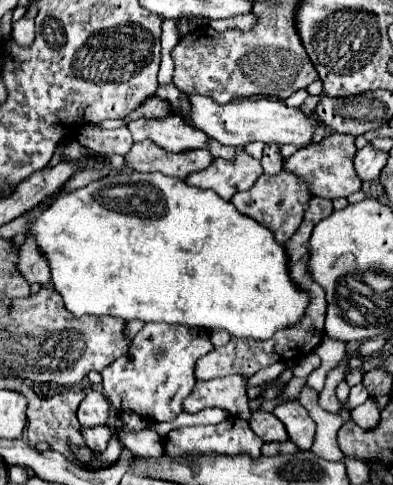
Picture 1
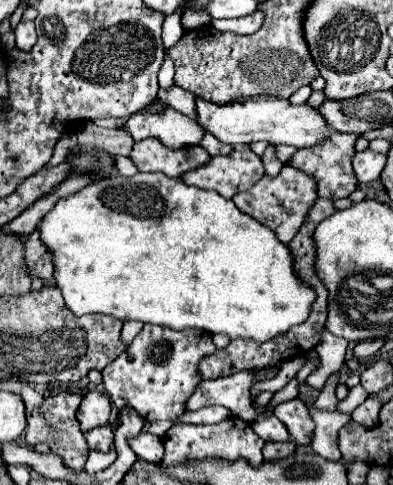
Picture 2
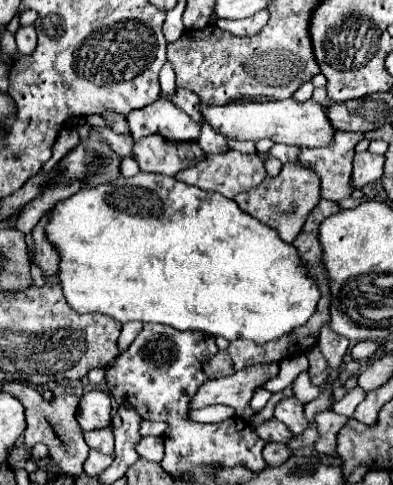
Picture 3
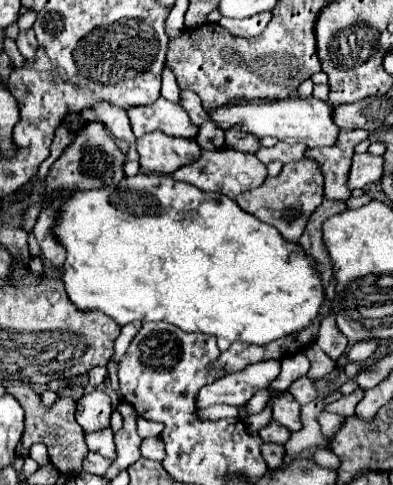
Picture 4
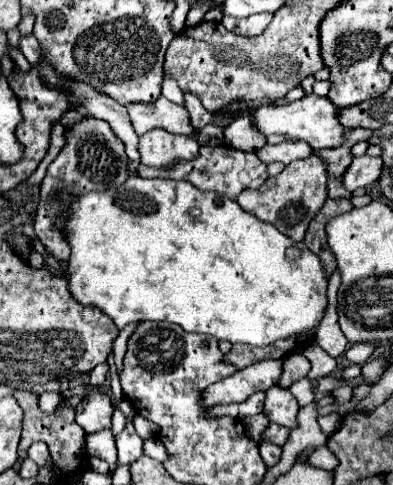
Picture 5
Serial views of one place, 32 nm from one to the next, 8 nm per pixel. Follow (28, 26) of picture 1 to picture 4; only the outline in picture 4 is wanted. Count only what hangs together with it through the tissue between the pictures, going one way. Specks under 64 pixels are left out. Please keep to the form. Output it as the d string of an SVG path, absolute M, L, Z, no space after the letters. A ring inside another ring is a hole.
M34 30L20 32L20 34L18 34L16 44L18 44L18 50L22 52L22 56L24 56L26 60L34 60L34 58L36 58L34 54L36 54L38 42L36 42L36 36L34 36Z

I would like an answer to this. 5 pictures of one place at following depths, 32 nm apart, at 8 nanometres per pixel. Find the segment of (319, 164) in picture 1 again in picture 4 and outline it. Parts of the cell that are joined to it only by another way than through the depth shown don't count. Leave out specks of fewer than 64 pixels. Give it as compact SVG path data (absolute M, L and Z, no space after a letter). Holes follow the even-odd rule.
M342 130L338 144L330 148L312 148L308 158L314 158L322 166L324 174L324 194L330 200L348 200L350 190L346 188L346 176L352 164L354 146L370 136L368 130Z

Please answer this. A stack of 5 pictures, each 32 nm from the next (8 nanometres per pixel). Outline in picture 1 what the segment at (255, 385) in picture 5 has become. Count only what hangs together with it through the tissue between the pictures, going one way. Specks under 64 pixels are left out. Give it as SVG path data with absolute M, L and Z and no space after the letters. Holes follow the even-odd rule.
M226 376L204 380L194 386L192 394L184 400L186 412L198 412L204 408L226 408L232 416L242 420L252 418L252 410L248 406L248 378L246 376Z

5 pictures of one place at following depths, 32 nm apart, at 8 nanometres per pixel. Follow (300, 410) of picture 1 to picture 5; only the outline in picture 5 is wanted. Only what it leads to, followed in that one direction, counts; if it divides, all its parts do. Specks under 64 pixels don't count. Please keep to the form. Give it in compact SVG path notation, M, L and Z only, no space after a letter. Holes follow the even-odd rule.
M272 386L266 390L266 400L264 400L264 414L270 422L294 428L296 426L296 414L298 414L298 402L294 394L288 388L282 386Z

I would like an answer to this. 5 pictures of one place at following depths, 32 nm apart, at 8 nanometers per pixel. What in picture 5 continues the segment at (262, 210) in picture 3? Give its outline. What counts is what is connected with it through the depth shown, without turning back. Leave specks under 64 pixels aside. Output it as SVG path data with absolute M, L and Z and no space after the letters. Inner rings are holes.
M310 154L304 160L294 160L290 162L280 176L268 178L260 188L256 190L244 190L238 196L238 204L254 214L256 218L274 224L282 234L292 236L292 240L300 242L304 240L304 232L308 230L310 220L316 216L316 212L320 212L320 208L324 206L324 200L328 200L328 164L324 164L324 160L316 154Z

